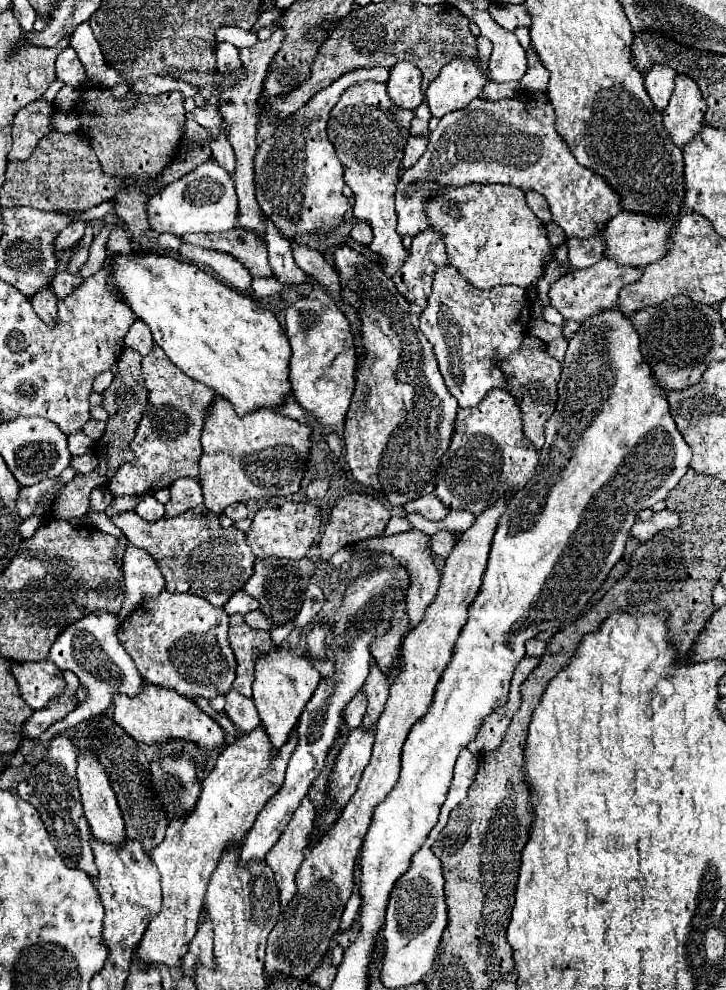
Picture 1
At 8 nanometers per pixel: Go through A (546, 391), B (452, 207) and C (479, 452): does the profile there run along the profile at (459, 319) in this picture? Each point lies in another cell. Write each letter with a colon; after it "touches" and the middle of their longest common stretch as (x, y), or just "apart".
A: touches (508, 358)
B: touches (482, 288)
C: touches (485, 396)

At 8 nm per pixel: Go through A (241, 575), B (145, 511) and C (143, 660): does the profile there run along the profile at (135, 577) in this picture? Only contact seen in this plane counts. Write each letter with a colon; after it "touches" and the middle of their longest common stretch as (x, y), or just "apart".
A: touches (153, 558)
B: apart
C: touches (140, 602)

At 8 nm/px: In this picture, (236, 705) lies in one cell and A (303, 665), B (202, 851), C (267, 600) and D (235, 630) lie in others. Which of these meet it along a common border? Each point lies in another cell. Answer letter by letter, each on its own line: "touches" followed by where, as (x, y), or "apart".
A: touches (256, 709)
B: touches (251, 730)
C: apart
D: touches (241, 694)

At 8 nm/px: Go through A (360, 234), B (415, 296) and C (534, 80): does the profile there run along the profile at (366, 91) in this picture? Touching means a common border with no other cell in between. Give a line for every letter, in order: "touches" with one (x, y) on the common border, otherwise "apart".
A: touches (371, 229)
B: touches (402, 264)
C: apart

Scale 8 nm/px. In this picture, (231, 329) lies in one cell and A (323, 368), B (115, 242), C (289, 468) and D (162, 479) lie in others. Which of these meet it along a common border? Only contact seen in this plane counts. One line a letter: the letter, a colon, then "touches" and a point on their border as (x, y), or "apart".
A: touches (288, 360)
B: touches (120, 253)
C: touches (248, 412)
D: touches (183, 371)

